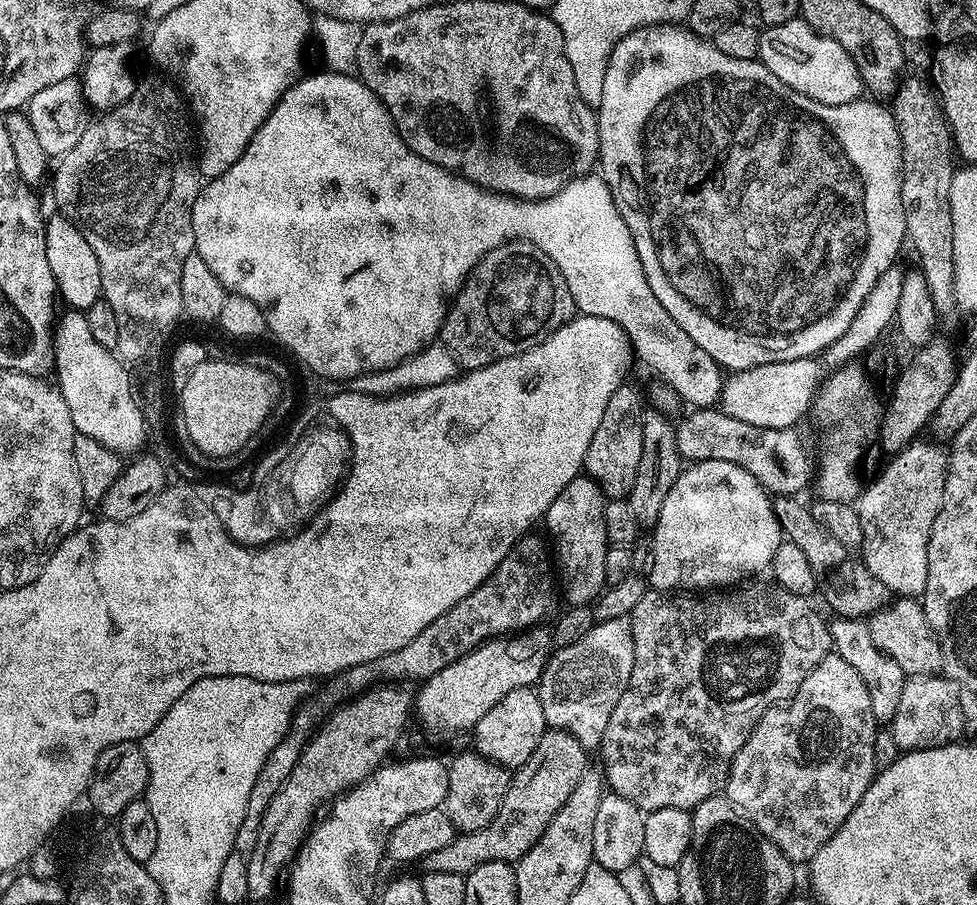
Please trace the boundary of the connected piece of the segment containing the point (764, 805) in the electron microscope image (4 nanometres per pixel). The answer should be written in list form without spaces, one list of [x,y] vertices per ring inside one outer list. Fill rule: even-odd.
[[[830,654],[826,658],[822,658],[822,662],[818,662],[818,666],[814,666],[814,670],[810,670],[810,674],[806,674],[806,678],[800,683],[791,700],[783,706],[770,707],[761,714],[761,720],[757,722],[752,733],[746,738],[742,750],[738,750],[738,754],[732,760],[726,785],[727,798],[736,804],[746,818],[750,818],[750,822],[754,822],[754,826],[762,835],[770,838],[770,842],[774,842],[774,846],[778,846],[778,850],[782,850],[782,854],[786,859],[792,861],[793,865],[800,866],[803,860],[804,863],[810,862],[814,858],[814,854],[818,854],[818,850],[822,850],[822,846],[826,846],[826,842],[830,842],[830,838],[839,830],[842,822],[846,822],[846,818],[850,818],[850,810],[854,810],[854,806],[858,806],[862,794],[866,794],[870,782],[876,777],[878,761],[874,754],[874,738],[877,731],[878,721],[870,710],[870,690],[866,690],[866,682],[862,682],[858,670],[854,670],[854,666],[850,666],[850,662],[846,662],[846,658]]]

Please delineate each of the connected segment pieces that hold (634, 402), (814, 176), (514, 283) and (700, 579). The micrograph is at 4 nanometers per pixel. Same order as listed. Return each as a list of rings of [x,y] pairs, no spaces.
[[[625,382],[610,394],[610,402],[606,402],[606,411],[602,413],[602,422],[598,422],[598,430],[594,430],[594,438],[590,438],[590,450],[586,450],[583,471],[604,492],[608,500],[623,500],[630,494],[634,486],[634,478],[638,478],[638,462],[642,462],[642,418],[646,401],[631,382]]]
[[[679,23],[639,28],[614,46],[602,86],[602,102],[596,112],[600,139],[598,168],[614,198],[614,206],[618,206],[618,214],[622,214],[622,222],[626,222],[634,238],[654,298],[662,302],[666,314],[670,314],[721,369],[729,373],[749,371],[767,363],[790,362],[822,353],[842,338],[878,278],[897,263],[896,255],[906,244],[900,135],[891,111],[880,104],[883,103],[872,98],[861,98],[842,106],[814,102],[814,98],[790,90],[786,82],[773,80],[770,70],[766,70],[759,59],[730,58],[722,54],[711,39],[696,36]]]
[[[513,240],[486,253],[465,278],[460,291],[448,305],[439,339],[450,350],[461,369],[485,368],[502,358],[510,358],[538,346],[575,315],[576,303],[558,266],[554,266],[552,259],[542,254],[538,246],[523,240]]]
[[[698,460],[691,466],[685,467],[681,471],[680,477],[670,486],[670,494],[666,494],[666,502],[662,506],[660,521],[654,525],[656,532],[652,536],[652,573],[647,573],[646,580],[655,591],[675,593],[677,590],[720,590],[725,586],[736,586],[747,576],[752,576],[755,572],[771,569],[774,550],[782,543],[782,533],[776,515],[772,509],[773,497],[764,491],[762,485],[756,481],[754,474],[746,474],[742,466],[734,466],[734,462],[718,462],[717,460]]]

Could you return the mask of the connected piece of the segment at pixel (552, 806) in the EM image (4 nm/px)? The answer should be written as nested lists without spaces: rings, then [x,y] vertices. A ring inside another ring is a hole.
[[[546,730],[530,758],[520,768],[511,773],[508,789],[500,803],[498,814],[482,830],[474,830],[457,835],[450,846],[436,850],[422,861],[424,872],[445,872],[467,876],[482,862],[515,862],[521,860],[542,838],[550,818],[562,810],[566,798],[574,794],[578,778],[590,767],[589,753],[569,732]]]

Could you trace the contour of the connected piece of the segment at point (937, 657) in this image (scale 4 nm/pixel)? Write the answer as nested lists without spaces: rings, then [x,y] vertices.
[[[893,599],[867,617],[866,623],[870,630],[870,638],[874,638],[874,646],[894,658],[894,662],[902,666],[905,677],[934,676],[943,669],[940,639],[934,634],[924,613],[923,603],[919,599]]]

